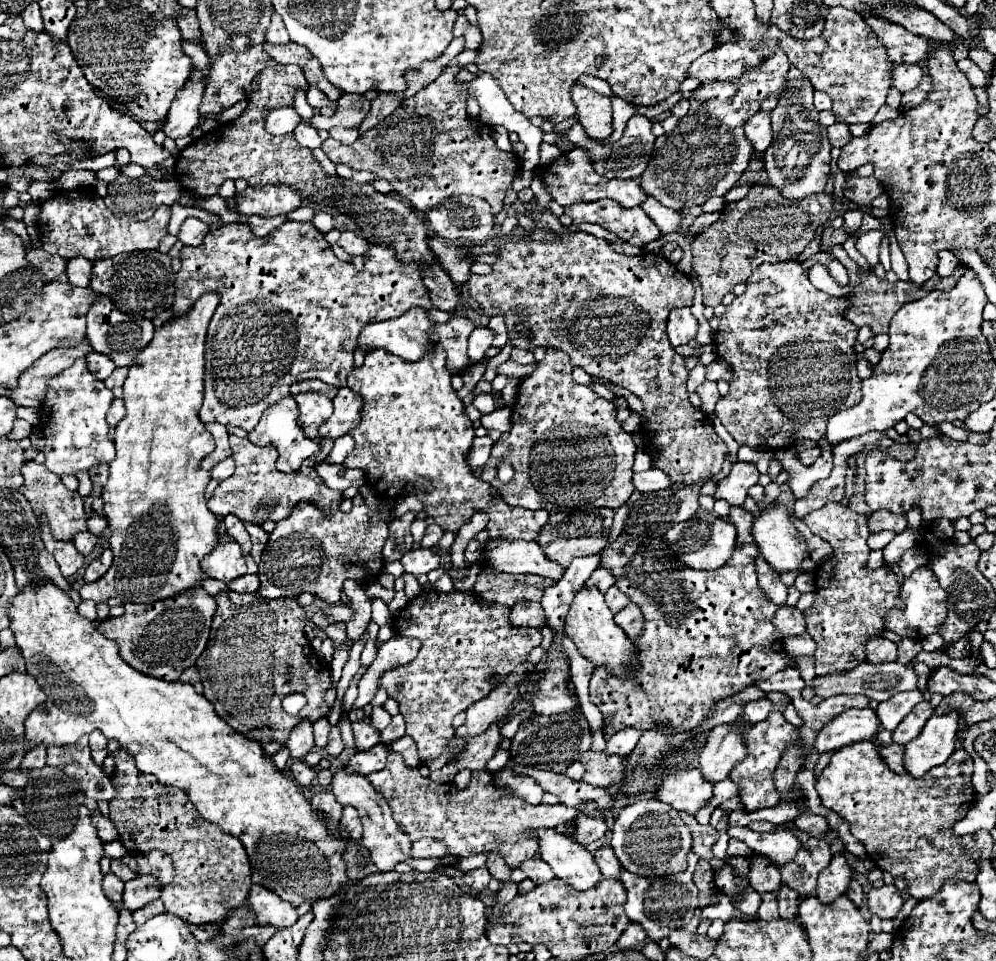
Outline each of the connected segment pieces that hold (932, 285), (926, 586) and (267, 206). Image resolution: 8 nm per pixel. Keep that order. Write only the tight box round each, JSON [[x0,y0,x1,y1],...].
[[927,263,967,293],[885,567,947,639],[235,185,301,215]]

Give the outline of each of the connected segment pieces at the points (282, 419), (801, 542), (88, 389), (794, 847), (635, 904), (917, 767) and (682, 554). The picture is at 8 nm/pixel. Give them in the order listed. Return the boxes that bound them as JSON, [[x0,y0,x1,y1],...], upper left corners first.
[[249,397,309,449],[751,505,809,571],[41,357,115,475],[727,825,801,865],[621,863,697,941],[905,711,959,779],[665,519,737,571]]

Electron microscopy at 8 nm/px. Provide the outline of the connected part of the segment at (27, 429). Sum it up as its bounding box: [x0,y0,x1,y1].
[7,419,31,441]

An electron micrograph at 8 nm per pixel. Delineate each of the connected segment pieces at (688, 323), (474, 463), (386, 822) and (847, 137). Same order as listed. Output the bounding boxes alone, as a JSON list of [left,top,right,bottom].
[[667,307,697,347],[469,437,491,467],[331,769,445,873],[827,123,853,147]]

